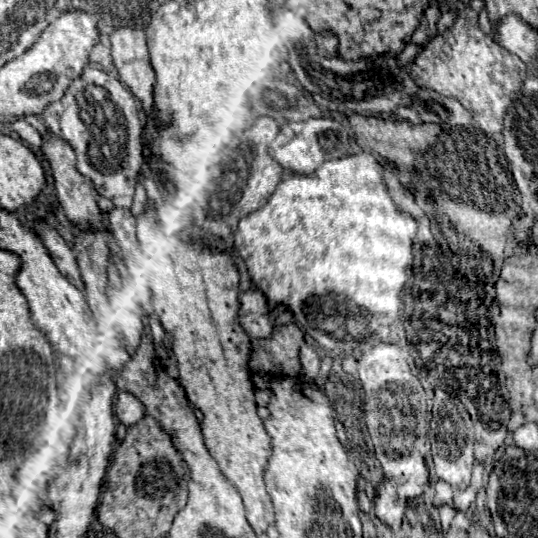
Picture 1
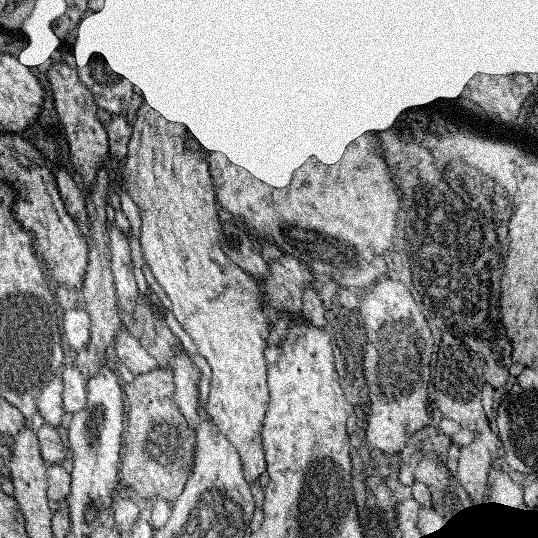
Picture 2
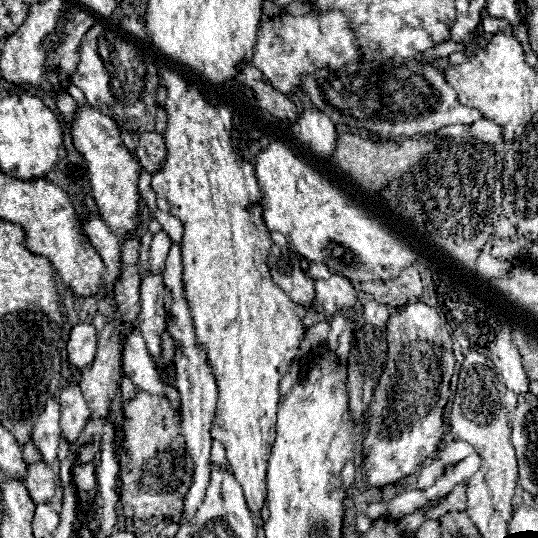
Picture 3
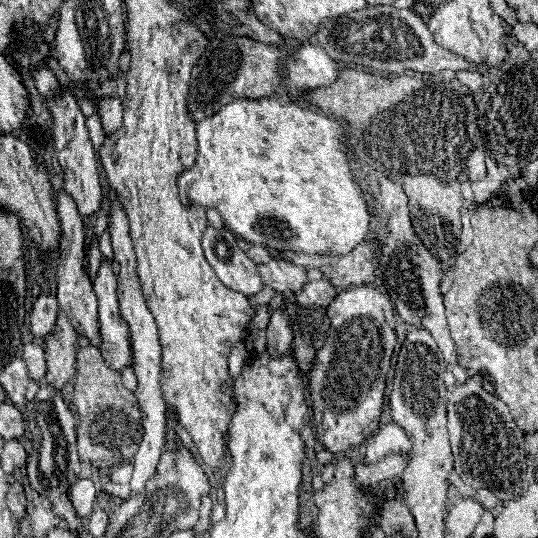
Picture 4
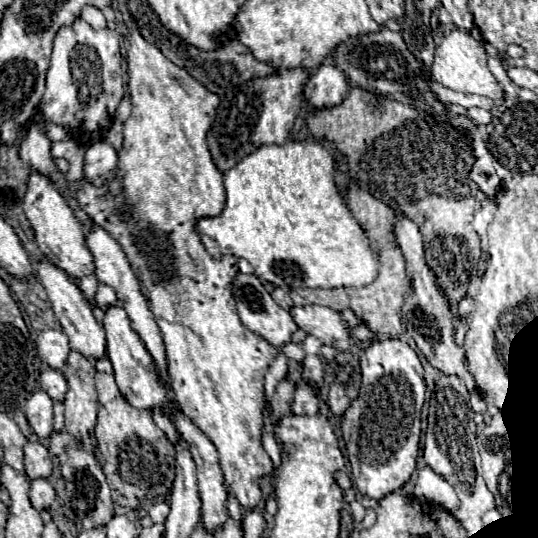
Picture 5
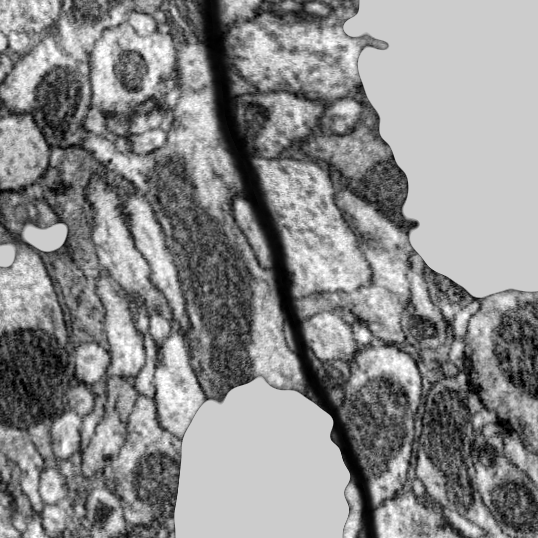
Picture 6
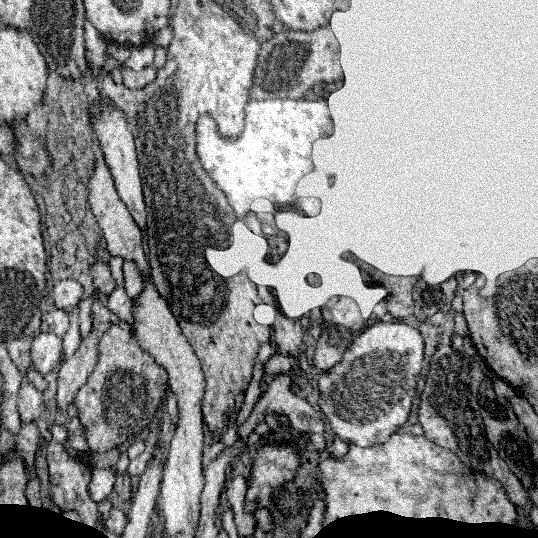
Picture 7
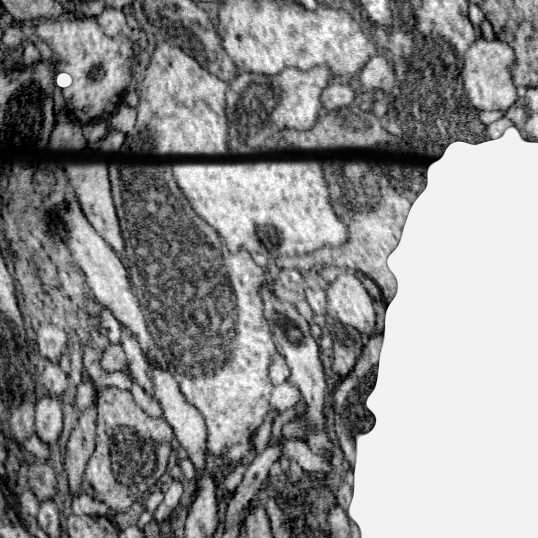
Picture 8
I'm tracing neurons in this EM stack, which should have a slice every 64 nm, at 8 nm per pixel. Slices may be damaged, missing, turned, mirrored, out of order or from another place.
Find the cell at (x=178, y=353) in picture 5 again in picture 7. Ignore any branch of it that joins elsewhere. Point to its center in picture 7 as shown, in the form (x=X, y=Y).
(x=199, y=252)

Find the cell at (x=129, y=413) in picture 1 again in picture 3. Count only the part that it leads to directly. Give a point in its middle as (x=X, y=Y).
(x=135, y=361)

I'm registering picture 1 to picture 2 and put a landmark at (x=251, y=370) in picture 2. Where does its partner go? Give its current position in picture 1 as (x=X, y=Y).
(x=248, y=423)

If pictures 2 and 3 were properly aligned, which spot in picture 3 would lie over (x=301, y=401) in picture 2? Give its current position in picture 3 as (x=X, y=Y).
(x=304, y=436)

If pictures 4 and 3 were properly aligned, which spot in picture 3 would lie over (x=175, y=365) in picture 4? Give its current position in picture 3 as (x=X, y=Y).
(x=228, y=397)

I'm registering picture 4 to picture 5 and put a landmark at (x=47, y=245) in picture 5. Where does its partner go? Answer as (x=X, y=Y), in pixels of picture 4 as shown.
(x=73, y=192)

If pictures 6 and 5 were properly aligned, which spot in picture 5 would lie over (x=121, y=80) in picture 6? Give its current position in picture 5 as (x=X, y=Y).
(x=77, y=77)

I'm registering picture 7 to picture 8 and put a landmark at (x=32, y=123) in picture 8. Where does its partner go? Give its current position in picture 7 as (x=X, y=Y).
(x=64, y=33)

